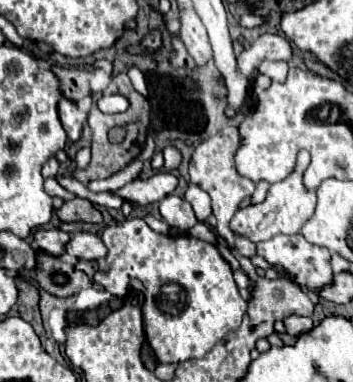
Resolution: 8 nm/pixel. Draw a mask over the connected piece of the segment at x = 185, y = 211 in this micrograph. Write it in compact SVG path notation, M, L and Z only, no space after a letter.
M167 195L159 203L159 211L161 211L163 219L179 231L189 231L197 223L197 217L195 217L191 205L177 195Z

